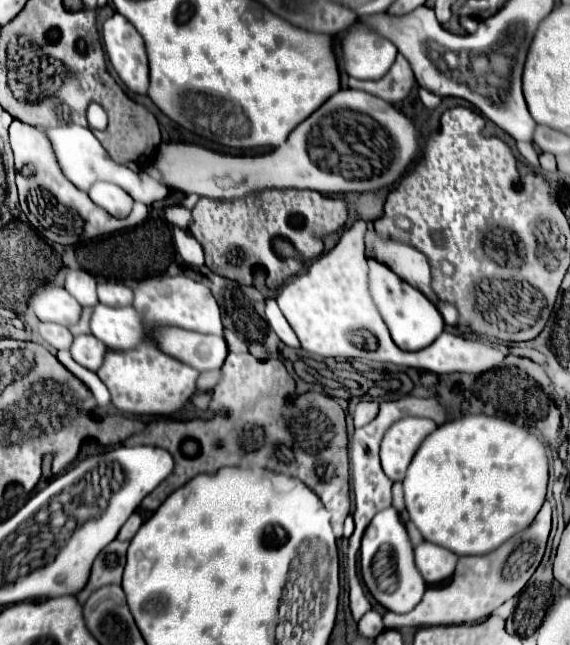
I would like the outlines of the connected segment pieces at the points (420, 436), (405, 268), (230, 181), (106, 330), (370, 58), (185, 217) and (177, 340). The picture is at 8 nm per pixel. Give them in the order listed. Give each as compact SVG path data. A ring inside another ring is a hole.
M403 418L395 422L381 442L381 466L383 472L393 480L401 482L405 478L405 470L421 446L421 442L437 428L437 424L429 418Z
M367 230L365 242L367 242L365 244L367 250L371 250L371 254L377 262L391 268L399 278L409 282L413 288L421 290L435 304L439 302L431 290L429 262L425 260L423 252L417 252L417 248L413 248L411 244L405 244L401 240L385 238L385 236L377 234L375 230Z
M339 90L333 94L319 110L315 110L307 120L303 120L285 140L267 154L255 156L235 156L209 150L199 144L187 142L163 142L159 144L153 166L157 168L161 182L183 194L197 194L211 200L235 200L249 194L257 194L271 188L297 188L297 190L315 190L321 194L345 194L345 192L371 192L391 186L407 166L415 160L419 152L417 128L415 124L399 112L393 104L361 90Z
M97 304L91 316L91 332L111 350L133 350L145 336L143 320L133 306L111 308Z
M359 22L347 30L341 50L347 74L359 80L377 80L385 76L397 56L397 48L387 38L361 28Z
M179 204L165 206L163 212L165 212L165 218L167 218L169 224L173 224L177 228L185 228L185 230L189 228L189 224L191 224L191 210L187 210L185 206L179 206Z
M177 326L159 328L159 350L199 372L221 368L227 356L227 344L221 336L197 334Z

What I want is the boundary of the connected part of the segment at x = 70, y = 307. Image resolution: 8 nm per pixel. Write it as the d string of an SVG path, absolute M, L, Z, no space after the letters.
M55 286L35 292L29 300L29 308L41 322L55 322L67 328L81 318L79 302L65 288Z

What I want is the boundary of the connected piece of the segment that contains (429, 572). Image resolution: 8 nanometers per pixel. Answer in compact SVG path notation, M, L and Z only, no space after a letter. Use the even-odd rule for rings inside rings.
M423 542L415 548L415 564L427 584L439 584L443 580L449 580L455 572L457 560L457 554L431 542Z

